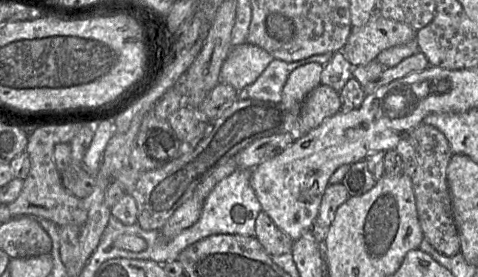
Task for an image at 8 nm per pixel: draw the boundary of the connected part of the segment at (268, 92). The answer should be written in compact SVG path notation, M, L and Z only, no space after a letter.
M333 54L313 55L295 62L273 59L253 84L246 86L238 92L238 99L255 99L280 103L283 87L294 69L313 62L324 66L332 58Z

